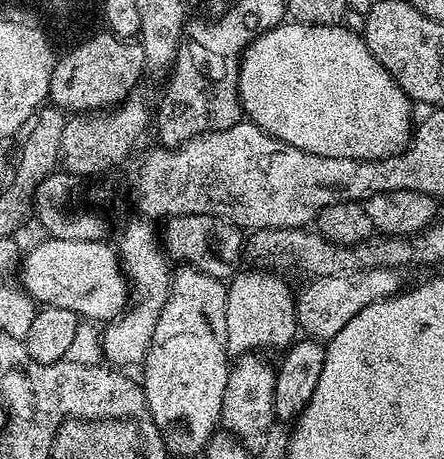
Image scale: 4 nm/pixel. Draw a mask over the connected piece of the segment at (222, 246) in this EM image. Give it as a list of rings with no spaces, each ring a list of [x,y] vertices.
[[[208,214],[171,216],[161,225],[162,247],[171,261],[200,270],[212,278],[226,282],[239,271],[238,252],[244,248],[244,232],[238,225]]]

